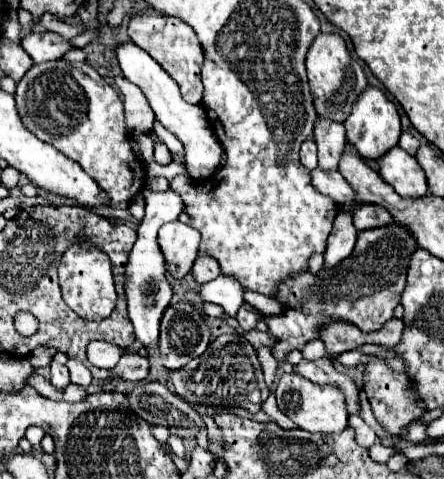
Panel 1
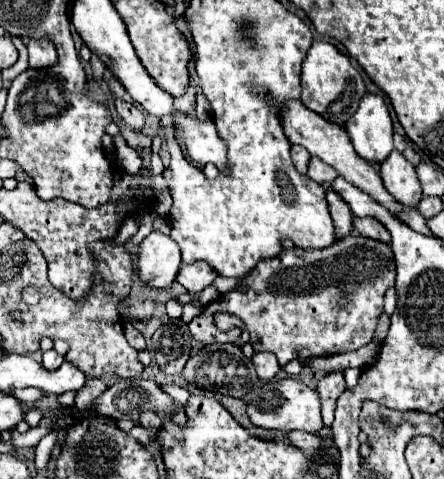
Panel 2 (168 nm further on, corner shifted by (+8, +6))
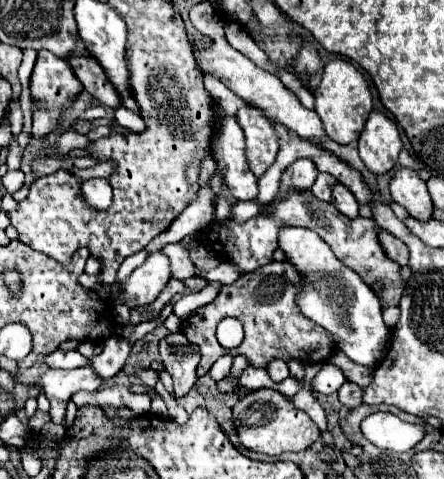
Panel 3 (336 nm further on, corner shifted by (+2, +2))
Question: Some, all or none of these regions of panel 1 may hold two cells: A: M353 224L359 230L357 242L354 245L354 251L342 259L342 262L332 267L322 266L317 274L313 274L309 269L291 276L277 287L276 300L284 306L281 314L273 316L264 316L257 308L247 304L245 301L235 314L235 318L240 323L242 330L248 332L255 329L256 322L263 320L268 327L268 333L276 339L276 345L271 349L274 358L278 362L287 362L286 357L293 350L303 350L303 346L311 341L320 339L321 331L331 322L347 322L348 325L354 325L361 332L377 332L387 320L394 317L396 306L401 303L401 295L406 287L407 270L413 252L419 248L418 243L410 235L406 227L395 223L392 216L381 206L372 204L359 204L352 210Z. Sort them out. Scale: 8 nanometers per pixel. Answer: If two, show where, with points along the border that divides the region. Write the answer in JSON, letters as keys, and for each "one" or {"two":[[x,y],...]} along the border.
{"A":{"two":[[394,222],[390,225],[363,229],[359,232]]}}

